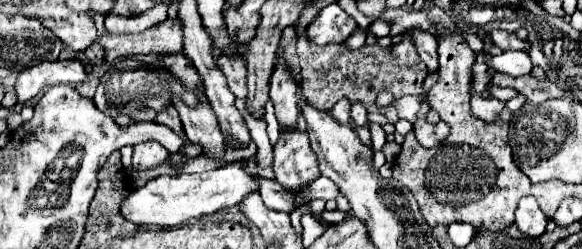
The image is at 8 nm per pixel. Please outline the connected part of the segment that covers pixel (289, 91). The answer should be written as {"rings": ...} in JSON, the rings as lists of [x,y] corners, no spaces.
{"rings":[[[280,52],[276,58],[274,74],[270,78],[270,98],[276,108],[276,118],[282,130],[290,130],[298,122],[298,88],[288,74],[288,66]]]}

